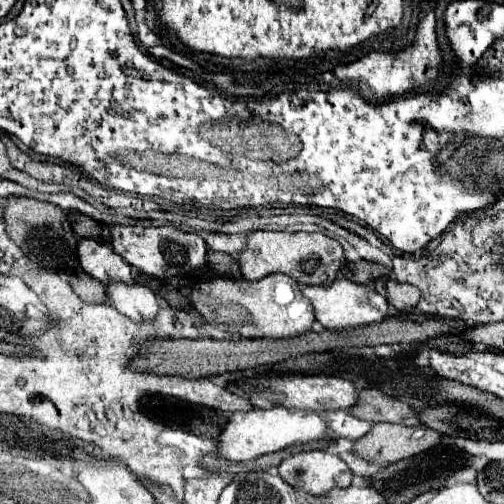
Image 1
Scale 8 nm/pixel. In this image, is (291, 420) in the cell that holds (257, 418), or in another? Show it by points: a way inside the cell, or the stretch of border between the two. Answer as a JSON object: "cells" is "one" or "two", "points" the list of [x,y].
{"cells":"one","points":[[274,429]]}

